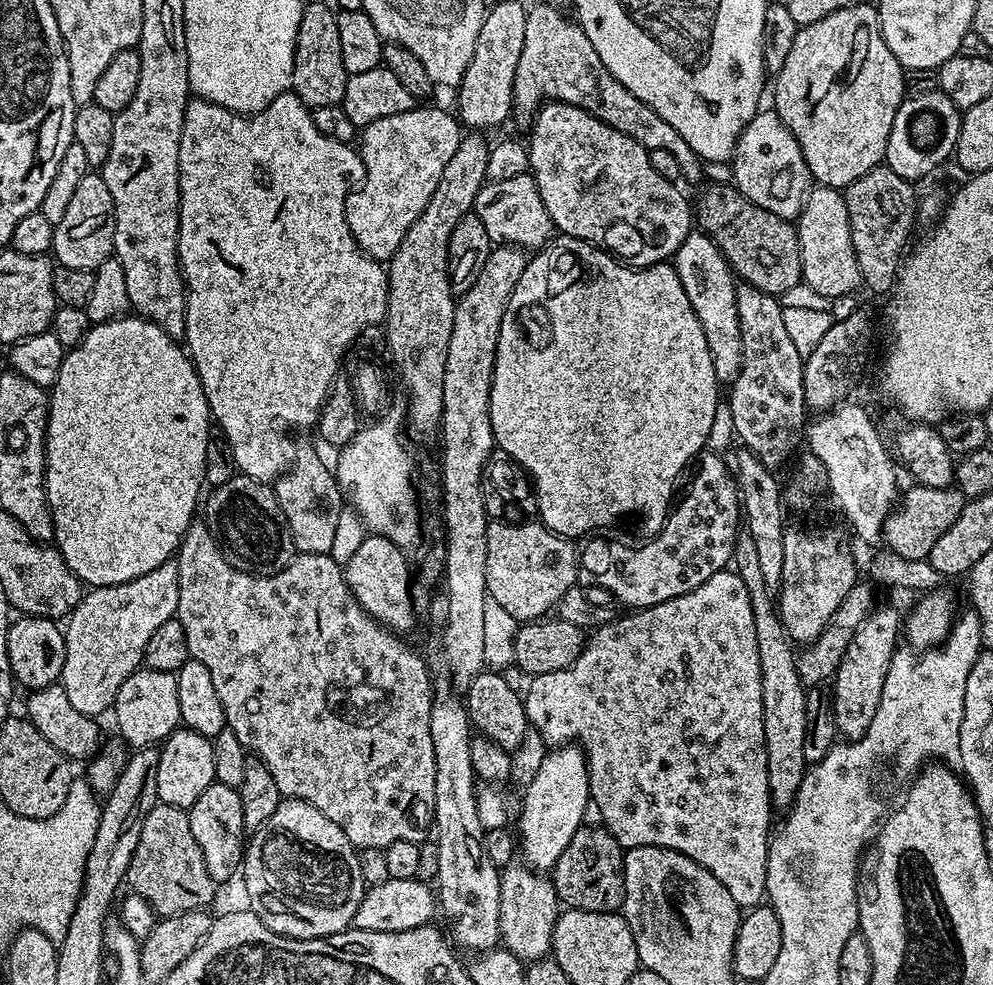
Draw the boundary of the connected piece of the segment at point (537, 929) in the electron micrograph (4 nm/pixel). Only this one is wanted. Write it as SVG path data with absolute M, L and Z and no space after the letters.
M513 862L500 874L500 938L503 947L521 962L545 959L552 950L552 934L562 905L556 899L551 879L528 867Z

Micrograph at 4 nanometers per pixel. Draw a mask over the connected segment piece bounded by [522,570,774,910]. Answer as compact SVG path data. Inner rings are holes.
M725 570L716 572L710 578L706 578L706 582L702 582L702 586L698 586L694 590L690 590L685 596L679 596L673 600L667 600L661 604L655 604L649 608L632 610L627 613L629 616L614 618L608 624L601 624L587 637L584 649L578 654L578 658L570 666L566 666L562 670L554 670L550 674L542 674L541 676L533 676L527 682L528 693L523 693L522 699L524 709L526 710L526 718L528 719L531 731L537 732L542 739L548 743L548 746L564 746L569 742L578 741L579 747L584 753L585 760L588 761L588 794L594 808L600 811L603 827L608 829L608 833L620 844L620 847L627 850L632 847L662 847L669 848L672 851L681 852L686 858L693 859L694 862L700 863L714 877L722 882L723 886L729 890L730 895L737 902L737 906L742 910L751 910L761 903L766 896L766 866L768 865L768 841L770 839L770 829L773 827L772 815L774 809L772 799L770 798L770 786L766 778L766 734L764 733L764 715L762 714L762 670L758 662L758 638L754 634L754 610L750 602L750 594L746 590L746 582L742 582L742 578L735 570Z

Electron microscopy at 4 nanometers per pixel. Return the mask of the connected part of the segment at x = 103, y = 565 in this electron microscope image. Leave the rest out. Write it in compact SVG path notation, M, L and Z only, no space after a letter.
M129 314L119 320L92 324L86 338L82 338L78 346L65 351L58 378L52 383L48 398L48 437L44 439L44 485L48 495L48 509L52 512L55 547L60 549L66 566L70 566L72 573L81 582L92 588L130 582L142 574L150 574L150 570L175 557L180 540L192 521L197 519L198 505L201 503L200 491L206 488L207 442L210 437L208 424L210 425L208 399L202 390L196 367L192 365L192 357L173 337L166 334L166 330L162 330L143 316Z

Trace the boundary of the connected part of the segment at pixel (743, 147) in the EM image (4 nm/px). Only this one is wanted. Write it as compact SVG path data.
M761 110L742 130L730 161L731 179L752 203L784 220L795 221L804 208L804 200L814 187L806 158L782 118L774 110Z

